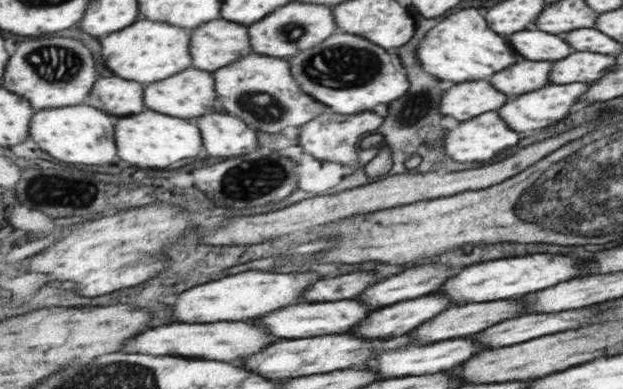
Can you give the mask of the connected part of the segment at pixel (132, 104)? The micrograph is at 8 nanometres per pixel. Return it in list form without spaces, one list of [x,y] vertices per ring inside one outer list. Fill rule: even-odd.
[[[119,76],[101,78],[87,104],[117,116],[141,114],[145,112],[145,86]]]

